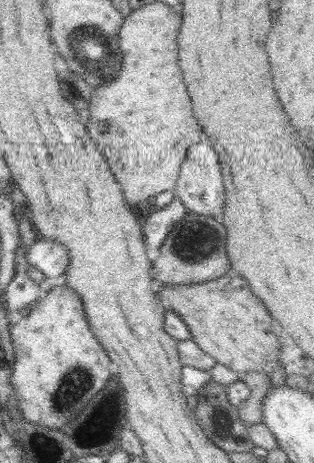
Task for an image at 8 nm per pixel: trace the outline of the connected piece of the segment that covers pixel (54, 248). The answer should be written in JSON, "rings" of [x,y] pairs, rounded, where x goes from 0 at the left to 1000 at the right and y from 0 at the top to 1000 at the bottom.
{"rings":[[[124,514],[80,544],[86,568],[115,583],[140,590],[146,600],[169,596],[207,596],[207,587],[223,566],[217,538],[169,516]]]}

